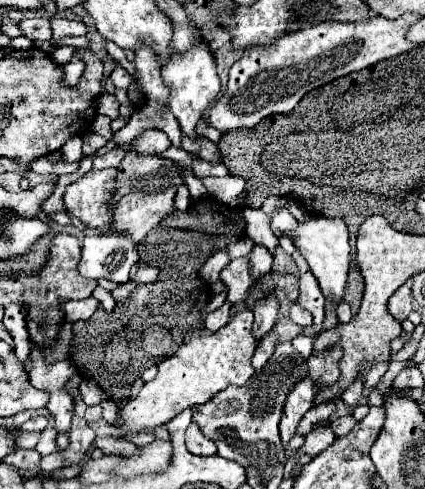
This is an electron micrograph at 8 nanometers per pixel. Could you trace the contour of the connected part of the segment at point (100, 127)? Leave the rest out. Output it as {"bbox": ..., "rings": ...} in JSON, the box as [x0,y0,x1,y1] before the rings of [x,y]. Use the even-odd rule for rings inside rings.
{"bbox":[92,114,112,140],"rings":[[[98,114],[96,120],[94,120],[94,124],[92,124],[92,130],[94,130],[96,134],[104,136],[106,140],[112,140],[112,130],[110,130],[110,118],[108,118],[108,116]]]}

